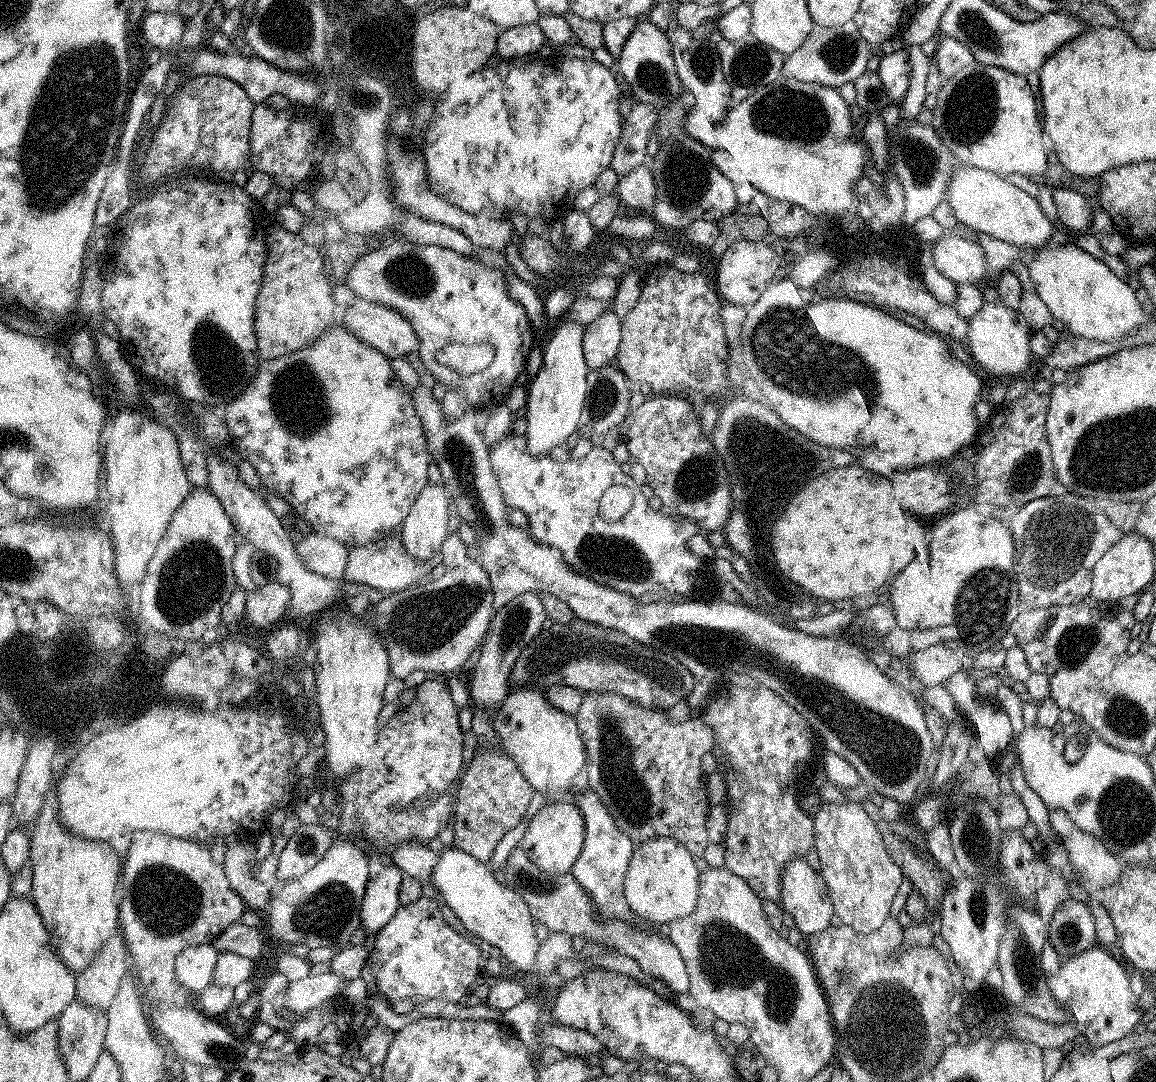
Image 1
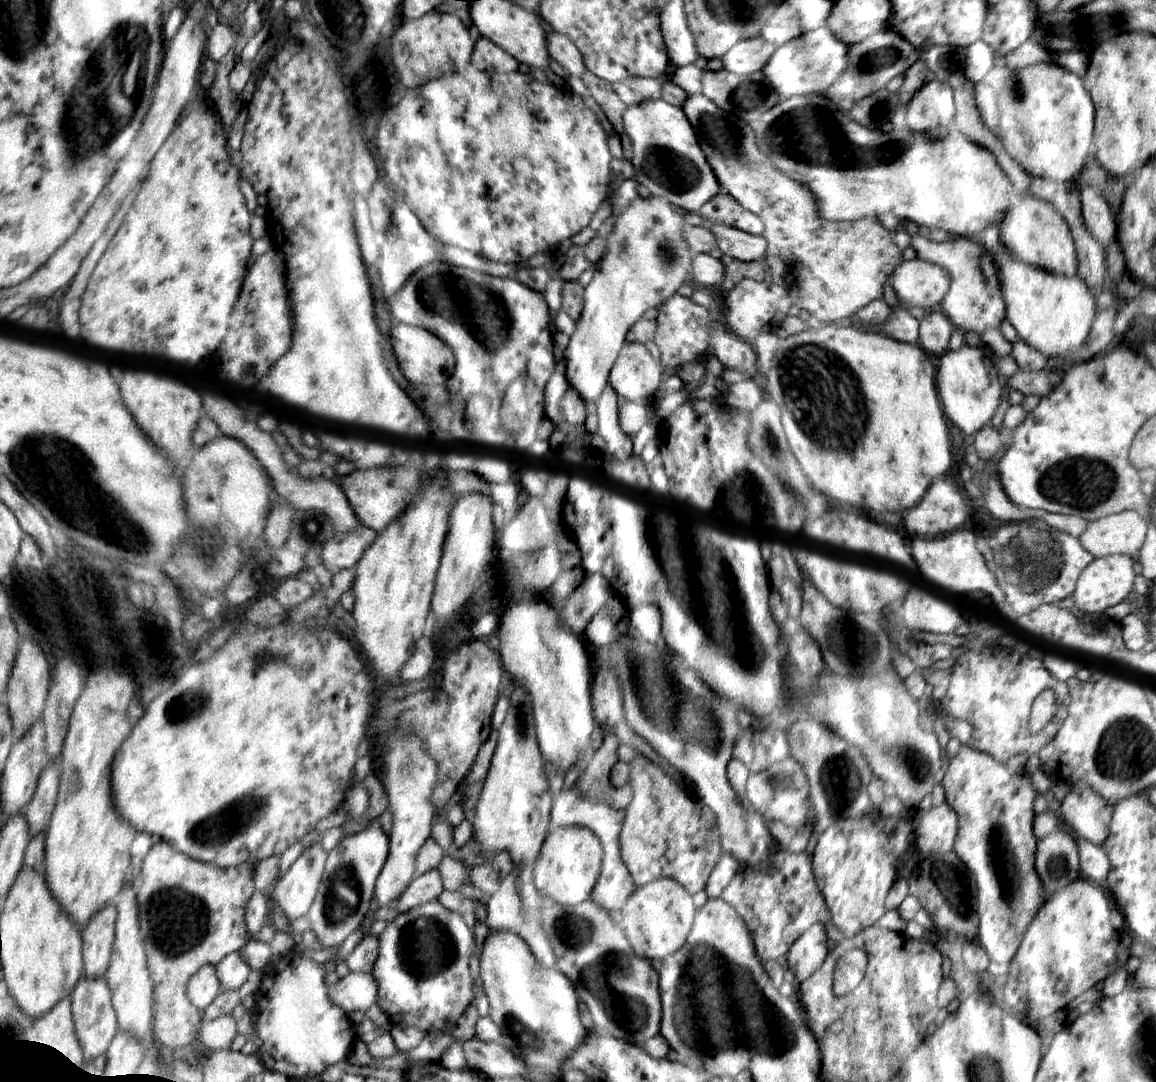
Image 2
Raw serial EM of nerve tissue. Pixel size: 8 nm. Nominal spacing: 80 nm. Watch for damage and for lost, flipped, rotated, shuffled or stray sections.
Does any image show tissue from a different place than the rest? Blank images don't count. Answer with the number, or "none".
none

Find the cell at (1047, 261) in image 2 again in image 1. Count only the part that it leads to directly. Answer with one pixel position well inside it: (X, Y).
(992, 204)

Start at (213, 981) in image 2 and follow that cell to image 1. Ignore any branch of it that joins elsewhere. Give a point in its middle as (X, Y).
(194, 967)

